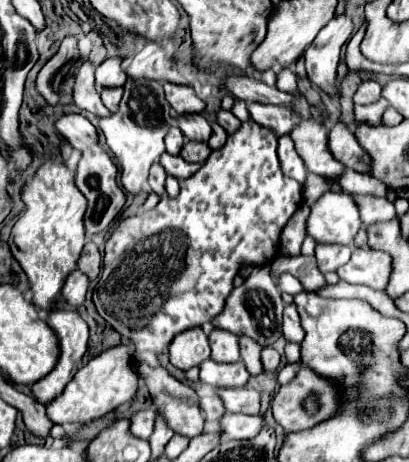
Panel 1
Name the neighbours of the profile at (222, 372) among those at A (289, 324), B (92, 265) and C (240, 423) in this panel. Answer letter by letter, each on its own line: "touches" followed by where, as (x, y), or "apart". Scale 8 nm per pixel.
A: apart
B: apart
C: apart

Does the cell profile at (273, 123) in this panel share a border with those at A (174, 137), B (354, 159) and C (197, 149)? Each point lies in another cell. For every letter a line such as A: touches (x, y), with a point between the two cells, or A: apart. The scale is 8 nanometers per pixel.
A: apart
B: apart
C: apart

